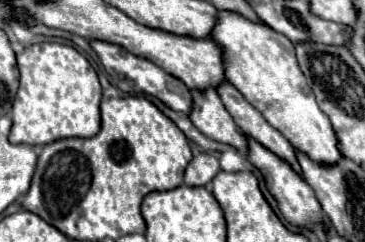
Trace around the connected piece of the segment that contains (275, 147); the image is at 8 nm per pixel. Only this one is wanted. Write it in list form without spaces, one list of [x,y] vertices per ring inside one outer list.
[[[223,83],[217,89],[225,109],[231,113],[231,117],[235,119],[235,123],[239,125],[239,129],[249,135],[251,139],[263,143],[263,147],[267,147],[269,151],[275,151],[275,155],[283,155],[283,159],[291,159],[291,163],[295,163],[295,171],[301,173],[301,167],[297,163],[297,155],[293,145],[275,129],[271,127],[263,115],[245,101],[245,97],[231,85],[231,83]]]

